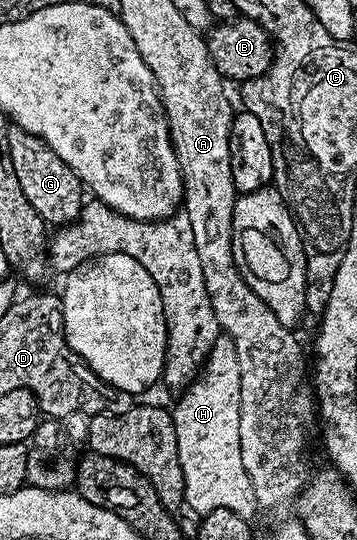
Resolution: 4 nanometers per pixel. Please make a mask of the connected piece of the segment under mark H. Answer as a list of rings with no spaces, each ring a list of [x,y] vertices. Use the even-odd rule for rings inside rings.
[[[218,337],[215,347],[205,360],[205,367],[197,377],[180,394],[177,406],[172,406],[175,423],[175,439],[179,447],[179,467],[183,467],[183,483],[185,484],[185,503],[199,514],[204,515],[216,509],[235,511],[235,515],[246,519],[258,512],[255,491],[251,479],[243,467],[243,451],[239,441],[239,407],[241,403],[241,384],[239,383],[239,359],[235,355],[235,347],[228,337]]]

